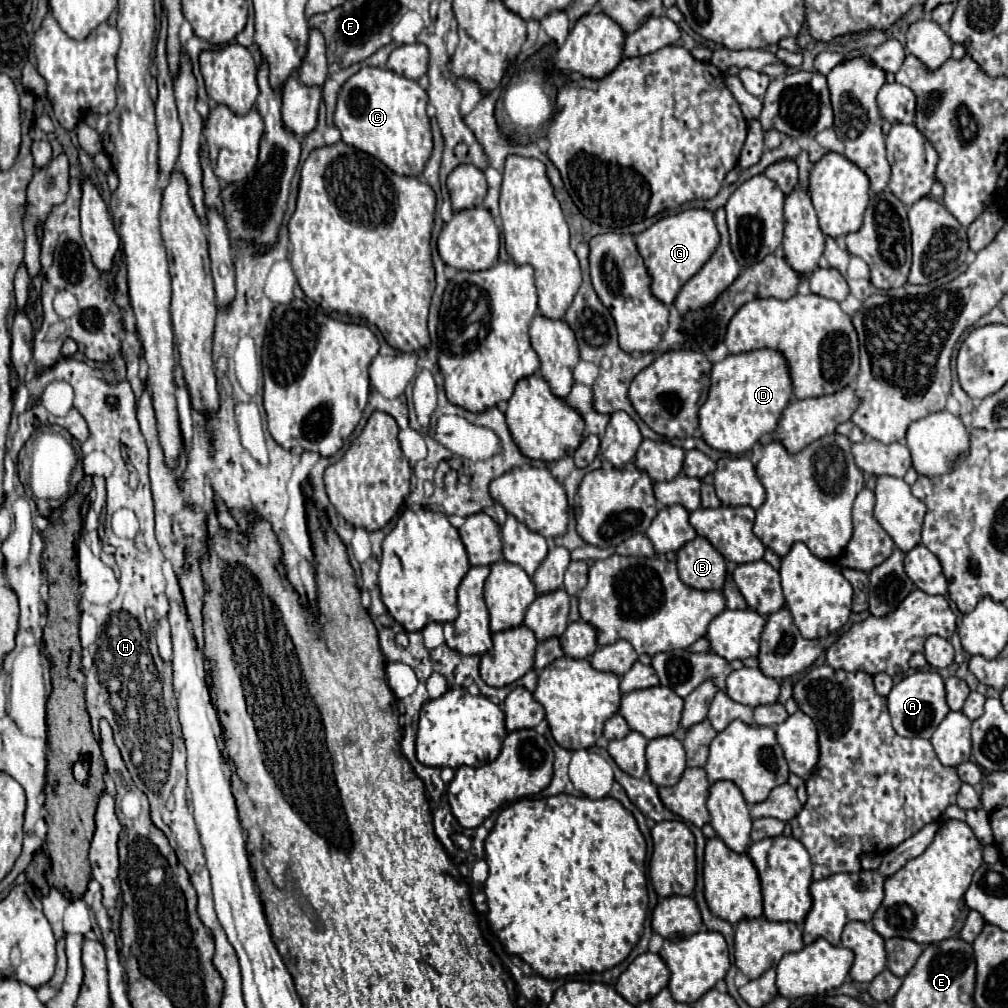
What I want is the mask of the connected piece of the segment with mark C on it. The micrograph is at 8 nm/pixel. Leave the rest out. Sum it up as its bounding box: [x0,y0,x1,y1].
[335,68,433,176]

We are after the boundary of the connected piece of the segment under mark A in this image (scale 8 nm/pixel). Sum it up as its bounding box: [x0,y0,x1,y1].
[887,672,949,738]

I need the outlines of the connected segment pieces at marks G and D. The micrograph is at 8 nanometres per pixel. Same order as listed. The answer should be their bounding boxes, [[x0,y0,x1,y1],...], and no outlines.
[[635,210,719,306],[699,348,793,454]]

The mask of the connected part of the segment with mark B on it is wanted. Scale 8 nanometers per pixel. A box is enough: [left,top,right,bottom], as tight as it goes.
[677,536,727,592]

